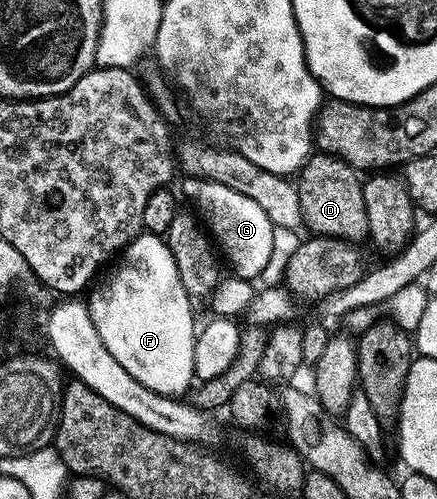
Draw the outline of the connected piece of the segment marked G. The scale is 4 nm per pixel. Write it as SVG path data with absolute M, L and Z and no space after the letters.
M190 177L184 182L182 190L185 196L196 204L199 209L196 210L200 213L213 241L220 250L222 248L232 264L235 277L251 282L259 281L262 272L272 260L275 227L268 214L256 202L228 186Z

